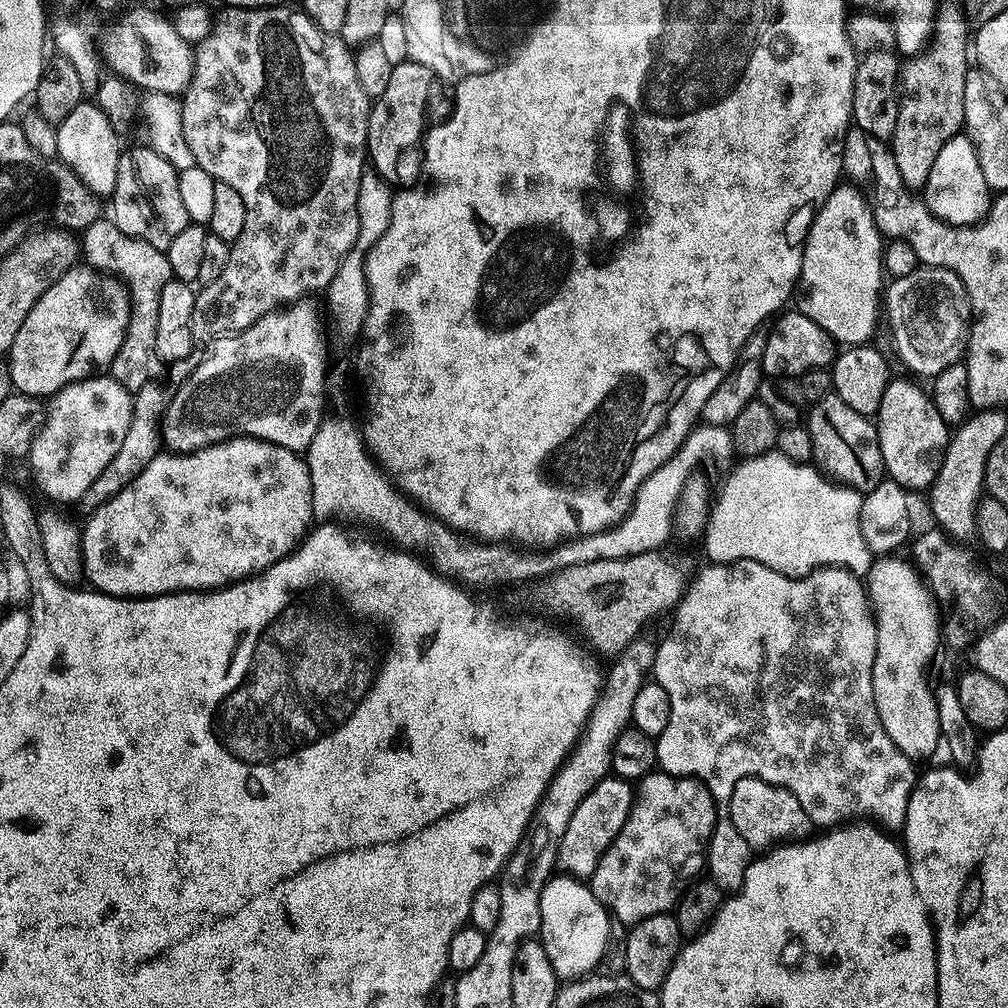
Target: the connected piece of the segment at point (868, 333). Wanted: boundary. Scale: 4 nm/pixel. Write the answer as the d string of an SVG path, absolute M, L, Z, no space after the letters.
M844 182L828 195L827 202L816 211L808 236L804 239L804 253L800 279L794 293L795 311L802 313L840 346L864 346L876 332L876 319L882 316L882 289L886 284L884 245L874 222L868 198L855 183Z

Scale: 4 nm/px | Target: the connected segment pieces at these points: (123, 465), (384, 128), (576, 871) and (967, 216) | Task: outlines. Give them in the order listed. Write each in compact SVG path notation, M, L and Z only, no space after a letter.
M160 382L147 384L142 386L142 390L135 392L132 398L130 430L126 430L126 438L122 442L122 447L118 449L118 454L114 454L110 466L106 466L106 470L98 476L94 486L84 495L83 507L88 507L88 510L101 508L106 501L114 499L122 490L126 490L126 486L130 486L130 482L134 482L134 478L138 478L138 474L142 474L142 470L150 466L162 442L159 431L160 417L169 399L169 389L164 389Z
M404 60L401 64L394 64L390 70L390 79L386 90L371 101L372 109L368 115L368 151L370 161L381 177L387 178L396 172L404 152L421 143L426 132L424 115L428 112L428 99L432 96L434 77L426 66L413 60Z
M605 778L582 798L578 810L574 810L574 818L570 818L570 826L566 826L566 834L562 834L558 845L558 864L569 876L591 878L596 863L602 858L604 851L610 846L612 839L622 830L626 818L634 803L634 788L627 779Z
M967 134L950 138L950 142L942 146L938 159L930 169L930 178L924 183L922 199L924 205L939 220L945 220L947 224L956 224L959 228L967 224L979 224L988 215L990 190L986 186L986 178L982 178L982 166L978 166L978 154Z

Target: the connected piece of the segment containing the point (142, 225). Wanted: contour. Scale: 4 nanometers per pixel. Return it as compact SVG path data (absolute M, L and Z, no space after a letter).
M150 146L132 148L129 152L128 149L121 151L118 162L118 182L110 197L112 203L110 218L116 223L118 230L142 242L148 242L150 246L166 250L170 242L174 242L174 238L178 238L178 234L182 234L182 230L186 230L186 226L190 223L188 208L184 205L184 192L180 189L180 176L178 169L170 166L170 162L166 162L166 158L162 158L162 154L158 154Z

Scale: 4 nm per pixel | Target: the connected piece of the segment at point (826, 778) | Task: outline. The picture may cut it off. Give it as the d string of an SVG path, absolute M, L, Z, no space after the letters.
M739 560L728 565L709 563L707 567L700 573L697 571L691 579L683 599L671 617L672 625L669 626L664 641L656 644L651 675L654 682L662 686L670 702L670 722L666 722L666 730L655 737L659 771L668 772L674 777L692 777L711 792L713 800L720 806L726 806L730 802L734 786L739 780L757 776L760 780L790 790L790 794L798 798L802 810L806 810L813 825L838 826L857 818L867 818L888 830L903 829L906 806L912 787L918 779L918 772L912 769L915 768L913 760L902 754L902 750L898 750L894 742L890 742L890 734L886 734L878 718L878 706L874 706L872 675L877 625L865 604L865 585L844 568L820 568L808 576L793 578L778 574L753 560Z

